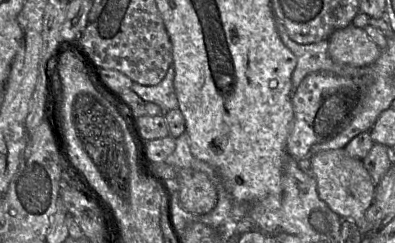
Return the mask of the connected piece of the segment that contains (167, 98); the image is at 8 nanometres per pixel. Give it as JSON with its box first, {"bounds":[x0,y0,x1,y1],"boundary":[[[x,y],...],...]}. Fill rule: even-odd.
{"bounds":[131,65,178,113],"boundary":[[[171,65],[162,81],[153,86],[145,86],[134,82],[131,90],[142,100],[157,104],[164,113],[178,109],[178,98],[174,88],[175,70]]]}

